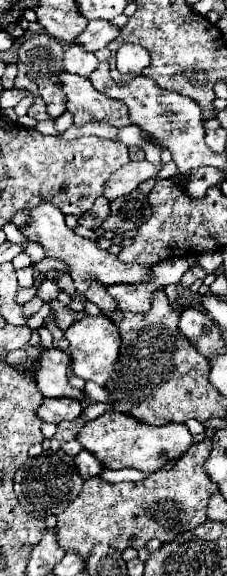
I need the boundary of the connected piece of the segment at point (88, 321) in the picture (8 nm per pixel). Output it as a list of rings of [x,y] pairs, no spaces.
[[[86,315],[78,319],[74,325],[70,325],[70,329],[64,331],[64,337],[70,341],[68,351],[72,357],[72,373],[82,377],[84,381],[94,381],[98,385],[104,385],[112,375],[112,367],[120,351],[118,327],[104,315],[98,315],[98,317]]]

